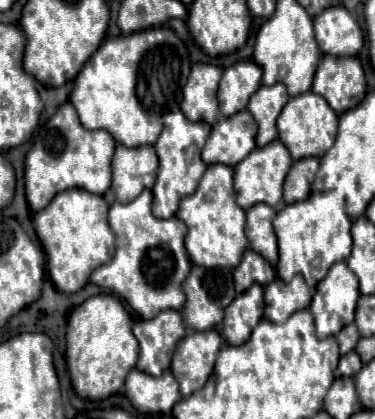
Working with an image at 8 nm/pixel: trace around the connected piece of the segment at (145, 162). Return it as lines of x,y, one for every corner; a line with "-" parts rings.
152,145
128,149
116,147
112,159
112,187
110,193
116,201
132,201
142,189
150,189
156,183
158,157

